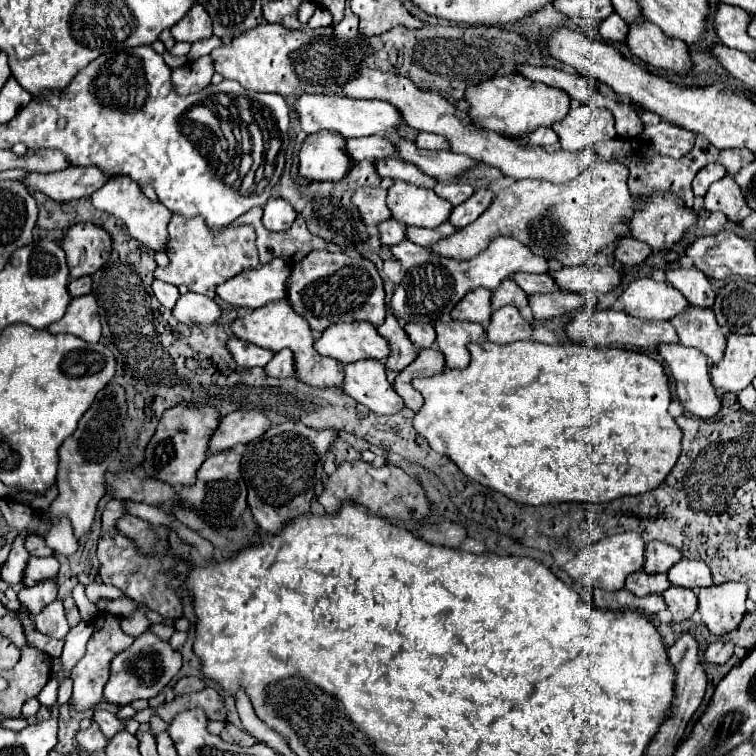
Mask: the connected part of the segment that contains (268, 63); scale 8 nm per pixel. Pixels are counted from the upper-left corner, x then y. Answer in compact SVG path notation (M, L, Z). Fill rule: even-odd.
M346 9L344 19L338 25L320 29L284 29L280 23L262 23L212 51L216 73L224 79L238 81L248 91L300 95L300 93L324 93L336 95L358 69L366 65L364 57L372 55L368 37L358 31L358 17Z

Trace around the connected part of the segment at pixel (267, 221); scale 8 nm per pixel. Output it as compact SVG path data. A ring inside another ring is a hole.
M270 199L268 205L264 205L264 225L270 231L286 231L294 223L298 213L292 209L292 205L284 199Z

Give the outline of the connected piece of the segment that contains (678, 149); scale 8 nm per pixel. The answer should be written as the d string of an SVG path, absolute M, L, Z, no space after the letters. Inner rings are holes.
M660 121L658 125L646 125L642 139L652 145L652 149L660 155L668 155L672 159L680 159L694 145L694 133L680 129L668 121Z

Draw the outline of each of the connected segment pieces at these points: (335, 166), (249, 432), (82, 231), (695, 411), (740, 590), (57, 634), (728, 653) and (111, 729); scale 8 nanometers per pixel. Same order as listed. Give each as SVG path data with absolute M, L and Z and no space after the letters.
M312 133L300 149L300 175L310 181L340 181L354 161L344 153L344 137Z
M234 411L220 419L218 429L210 437L210 453L228 451L238 443L248 443L256 437L260 437L270 427L270 421L266 415L258 411Z
M76 223L66 229L60 247L66 253L70 279L78 279L96 273L108 261L112 239L104 229L92 223Z
M660 345L660 355L662 359L668 363L668 367L672 369L672 375L676 379L676 391L678 397L684 405L686 411L690 411L692 415L700 417L700 419L712 419L718 415L722 401L714 391L714 385L710 381L710 369L708 369L708 359L692 347L684 347L684 345Z
M728 581L722 585L712 585L704 587L698 591L698 613L702 615L702 623L714 633L714 635L724 635L736 629L746 613L746 599L748 599L748 585L738 583L738 581Z
M56 599L52 601L50 605L46 605L36 617L34 617L34 623L36 623L36 629L48 637L54 639L64 639L66 633L70 631L68 623L66 623L66 617L64 617L64 607L62 607L62 601Z
M714 641L706 649L706 659L710 663L726 663L734 653L734 643L732 641Z
M94 711L94 721L100 725L102 733L112 739L118 731L124 731L124 723L122 719L118 719L116 715L110 715L108 711Z

